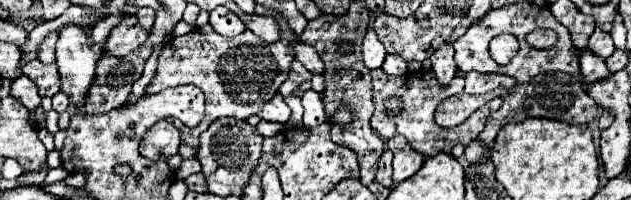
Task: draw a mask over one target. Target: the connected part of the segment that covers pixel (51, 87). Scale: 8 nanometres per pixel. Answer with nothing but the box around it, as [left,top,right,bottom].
[22,58,60,98]

